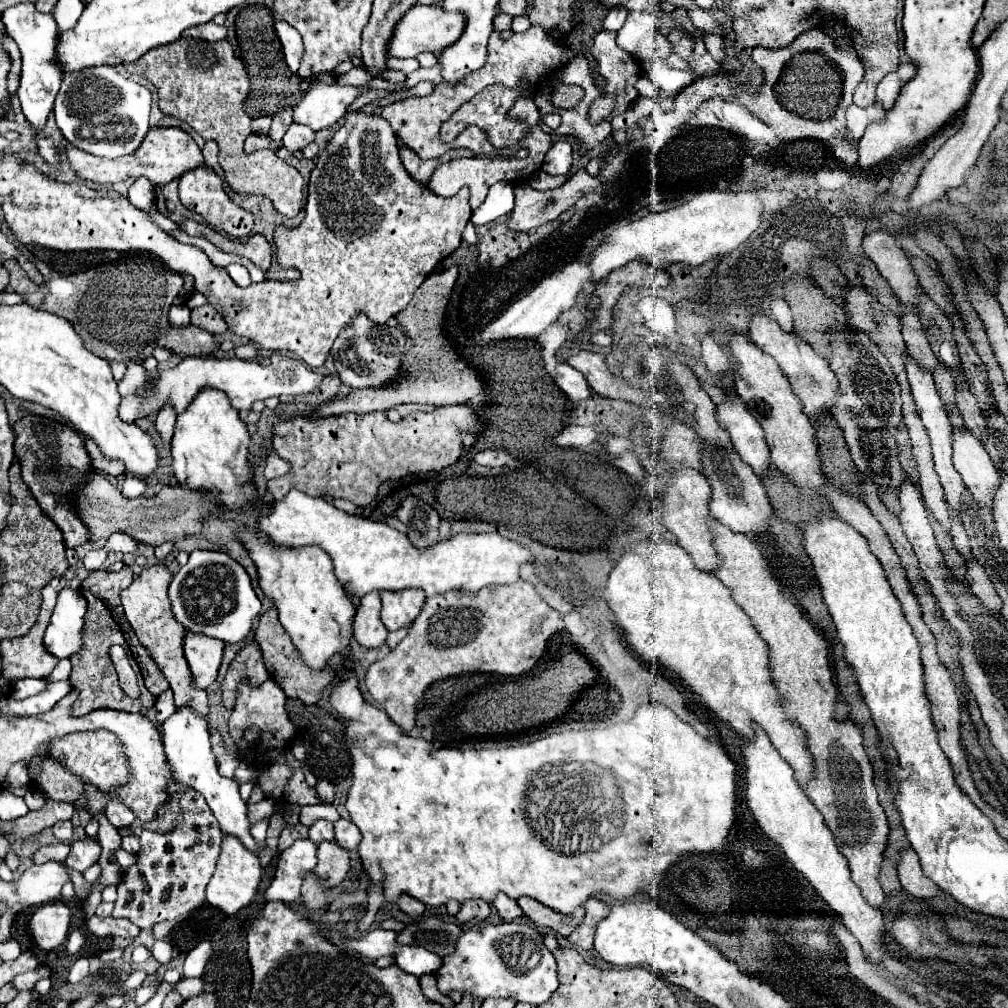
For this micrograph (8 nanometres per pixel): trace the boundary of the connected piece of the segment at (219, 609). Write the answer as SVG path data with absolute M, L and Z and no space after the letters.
M208 550L190 552L188 562L170 582L168 598L174 620L178 620L188 632L218 638L226 644L242 642L250 634L252 622L262 608L246 570L228 554Z

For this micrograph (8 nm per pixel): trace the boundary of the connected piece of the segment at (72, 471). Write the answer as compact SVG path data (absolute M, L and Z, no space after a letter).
M40 416L22 418L14 426L14 432L16 432L14 450L22 464L22 478L28 484L28 488L32 490L40 508L62 530L66 546L86 544L90 540L88 526L80 520L78 512L74 510L74 504L76 504L74 496L78 494L78 490L82 490L82 486L88 480L88 474L92 472L90 470L92 460L84 448L82 438L68 426L64 426L56 420L40 418Z

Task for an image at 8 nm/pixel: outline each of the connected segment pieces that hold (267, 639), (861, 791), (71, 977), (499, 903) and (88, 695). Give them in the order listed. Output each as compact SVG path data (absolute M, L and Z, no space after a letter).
M270 608L266 610L262 616L260 616L260 622L258 622L258 628L254 632L254 640L258 642L260 650L262 650L262 656L264 656L264 664L266 664L266 670L270 674L270 678L286 692L288 698L298 698L302 700L304 704L316 704L320 698L322 698L322 690L334 680L336 676L336 668L338 664L342 664L342 656L336 654L328 660L326 668L324 670L312 670L308 668L306 664L302 664L304 660L300 658L298 650L294 650L294 644L290 640L290 636L284 632L280 620L278 620L278 612L276 608Z
M710 520L710 526L714 528L714 546L718 548L718 556L722 558L720 568L714 572L718 580L722 580L724 586L732 590L732 598L736 604L742 606L742 610L750 616L762 638L770 644L770 662L772 662L772 676L776 680L776 688L780 696L786 700L788 712L794 714L796 722L802 726L802 730L808 736L808 748L814 756L814 778L808 784L808 798L814 802L814 806L824 816L826 826L834 834L838 850L846 856L852 872L852 880L862 890L864 900L870 906L880 908L884 902L884 892L878 882L880 864L884 860L884 850L888 844L888 820L884 818L884 810L878 804L876 788L874 788L874 770L872 764L868 764L868 754L862 746L862 732L854 722L838 722L834 718L834 704L836 704L836 686L832 682L832 670L828 664L828 642L814 630L814 626L802 616L802 612L784 598L782 588L774 574L768 568L766 558L760 554L760 550L754 546L754 542L746 536L738 536L734 532L728 532L726 526L718 524L718 520Z
M78 958L74 962L74 966L70 968L70 974L68 974L68 982L70 984L78 984L82 978L88 976L88 958Z
M498 894L498 898L494 900L494 906L496 906L496 910L498 910L498 916L500 916L504 922L514 922L516 918L524 916L522 910L520 910L520 906L518 906L514 900L510 900L506 894Z
M84 592L84 598L88 600L88 612L86 612L86 624L84 624L84 650L78 652L78 656L72 656L72 674L70 674L70 684L74 690L78 690L78 700L72 706L72 714L74 716L84 716L92 710L100 710L100 708L110 708L110 710L124 710L124 712L140 712L140 708L152 708L156 698L150 696L150 692L144 688L142 678L140 678L140 700L132 700L126 698L124 692L118 686L118 676L114 672L114 664L108 656L108 648L112 644L120 644L122 648L128 650L126 640L118 628L118 624L112 620L108 608L102 604L102 600L98 600L96 596L92 596L90 592Z

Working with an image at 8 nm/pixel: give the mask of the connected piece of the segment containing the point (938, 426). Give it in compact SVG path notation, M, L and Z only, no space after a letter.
M908 356L908 362L906 362L906 372L908 372L908 380L910 380L910 388L912 388L912 396L916 400L916 408L918 408L918 414L928 430L928 436L932 440L932 454L934 454L934 464L936 464L936 472L940 476L940 482L942 482L942 488L946 492L946 500L948 504L954 508L956 514L960 514L960 504L962 504L962 492L964 492L964 484L962 484L962 478L960 474L956 472L954 464L952 464L952 424L950 424L950 418L946 414L946 410L942 408L942 400L936 392L936 386L934 386L934 380L932 376L926 376L926 372L922 372L918 368L918 364L914 364L914 360L910 360Z

